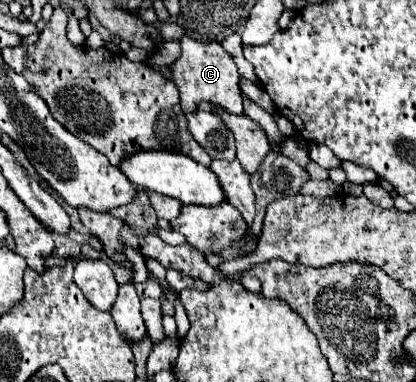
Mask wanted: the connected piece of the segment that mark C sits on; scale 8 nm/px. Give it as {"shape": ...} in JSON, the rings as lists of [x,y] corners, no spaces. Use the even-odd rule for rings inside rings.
{"shape":[[[190,37],[180,39],[180,57],[170,65],[170,77],[180,91],[180,107],[184,113],[194,113],[200,103],[212,103],[228,113],[243,113],[242,97],[238,87],[238,71],[232,57],[220,47],[220,43],[200,43]]]}

